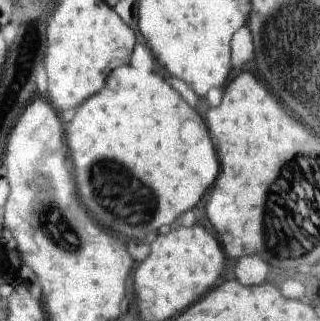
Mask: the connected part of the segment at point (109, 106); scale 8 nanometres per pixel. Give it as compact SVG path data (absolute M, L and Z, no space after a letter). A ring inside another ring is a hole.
M121 65L115 67L108 74L104 87L93 97L88 98L85 102L75 110L75 115L65 124L64 133L66 134L66 143L71 150L71 158L73 158L73 168L75 168L75 186L79 192L79 200L83 202L83 206L87 208L87 212L103 226L107 226L109 230L113 230L119 236L127 236L127 238L137 238L137 240L145 239L147 232L153 230L163 230L163 224L169 226L177 216L181 216L183 212L187 212L195 208L201 198L205 196L205 192L211 188L211 184L219 176L220 164L216 154L216 148L211 142L208 126L205 118L201 118L200 114L187 104L186 100L157 72L147 72L147 74L139 74L137 70L133 70L131 65Z

